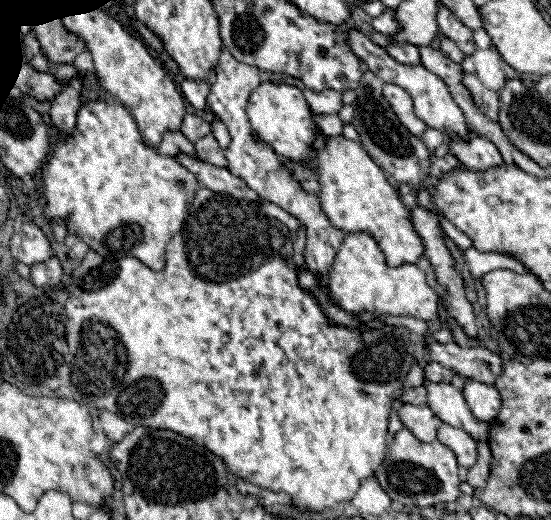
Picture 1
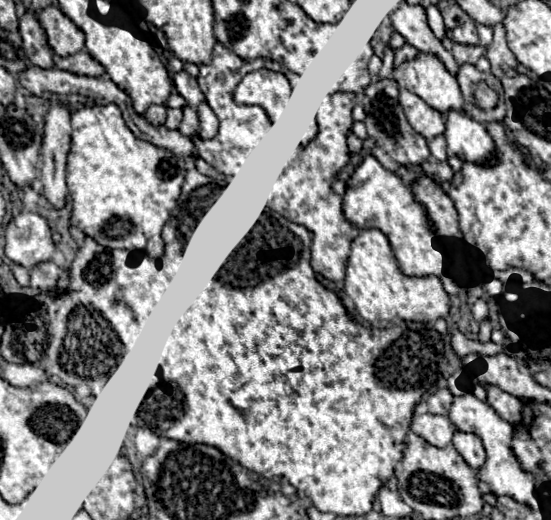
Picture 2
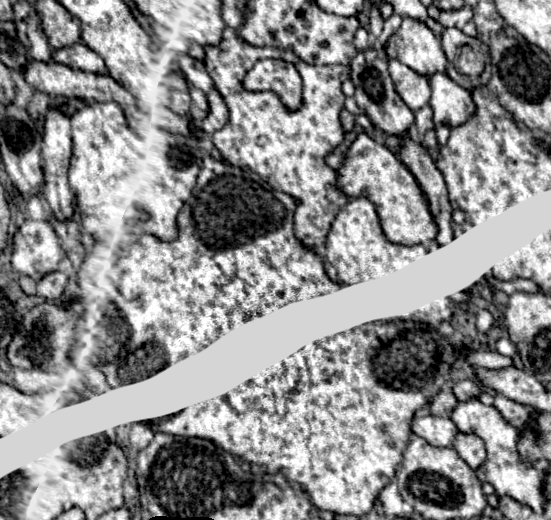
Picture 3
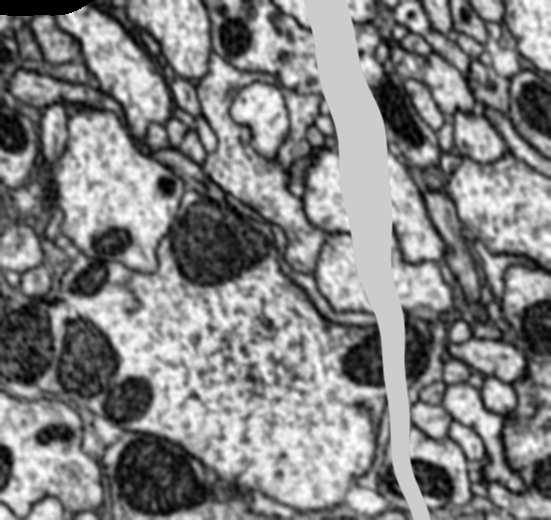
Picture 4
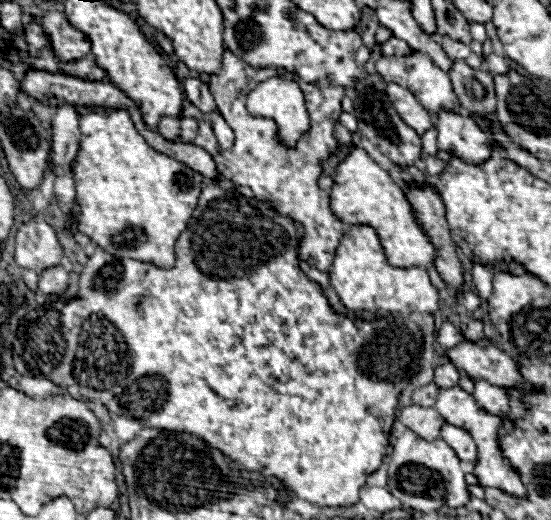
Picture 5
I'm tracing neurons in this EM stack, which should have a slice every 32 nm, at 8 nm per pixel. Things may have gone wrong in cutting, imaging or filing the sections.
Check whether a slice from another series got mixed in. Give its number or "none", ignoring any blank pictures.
none

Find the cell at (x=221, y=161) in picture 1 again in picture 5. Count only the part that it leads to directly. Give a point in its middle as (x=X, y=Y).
(x=206, y=139)

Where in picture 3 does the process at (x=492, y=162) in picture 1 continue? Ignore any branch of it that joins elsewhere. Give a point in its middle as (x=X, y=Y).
(x=452, y=106)

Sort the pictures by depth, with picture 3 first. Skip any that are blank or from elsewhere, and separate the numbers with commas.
3, 2, 5, 4, 1

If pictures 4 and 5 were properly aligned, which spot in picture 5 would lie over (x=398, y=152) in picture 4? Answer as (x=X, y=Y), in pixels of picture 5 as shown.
(x=378, y=157)

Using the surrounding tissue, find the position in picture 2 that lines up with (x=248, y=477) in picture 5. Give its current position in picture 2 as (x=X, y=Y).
(x=263, y=488)

